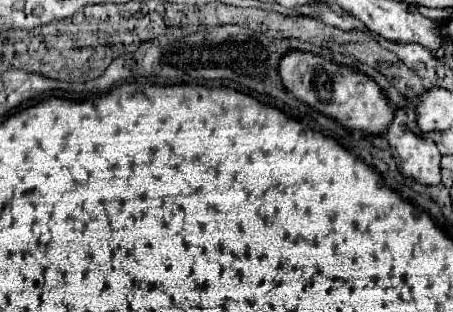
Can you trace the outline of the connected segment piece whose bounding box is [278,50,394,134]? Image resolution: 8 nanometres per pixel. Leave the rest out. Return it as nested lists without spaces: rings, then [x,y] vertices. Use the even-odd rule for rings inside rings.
[[[288,50],[278,64],[278,72],[282,78],[282,84],[302,102],[316,108],[318,112],[338,120],[344,128],[362,130],[368,134],[382,134],[390,120],[394,118],[394,110],[390,102],[386,100],[380,86],[366,76],[364,72],[342,66],[336,62],[330,62],[322,56],[316,56],[312,52],[300,52],[300,50]]]

